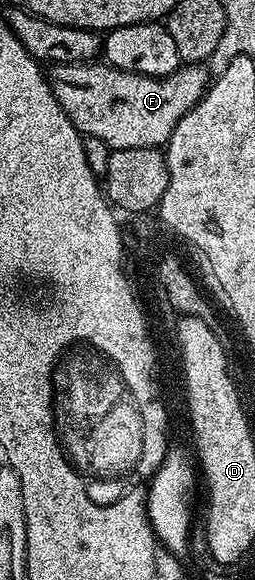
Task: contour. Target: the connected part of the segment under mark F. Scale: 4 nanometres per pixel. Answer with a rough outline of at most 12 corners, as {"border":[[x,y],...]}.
{"border":[[183,63],[146,77],[50,66],[69,119],[111,151],[166,146],[206,93]]}

